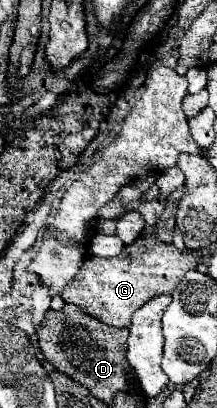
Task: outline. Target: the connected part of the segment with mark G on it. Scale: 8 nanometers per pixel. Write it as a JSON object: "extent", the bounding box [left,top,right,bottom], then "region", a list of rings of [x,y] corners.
{"extent":[61,166,195,328],"region":[[[177,166],[167,168],[158,175],[156,184],[161,192],[151,202],[123,204],[119,198],[115,198],[115,202],[101,208],[100,219],[117,219],[124,212],[137,210],[145,218],[145,228],[143,228],[141,236],[137,240],[133,240],[131,244],[123,246],[123,252],[115,258],[87,256],[79,276],[71,284],[67,284],[67,288],[63,288],[63,292],[61,292],[61,298],[65,302],[79,306],[89,316],[101,320],[103,324],[115,326],[115,328],[127,328],[131,324],[131,316],[137,308],[141,308],[145,302],[149,302],[157,294],[173,294],[173,290],[177,288],[181,278],[189,270],[195,270],[193,252],[181,254],[173,244],[165,244],[163,240],[159,240],[159,244],[151,244],[151,234],[155,230],[155,222],[159,220],[159,216],[165,208],[167,196],[171,194],[171,190],[177,190],[179,186],[185,184],[185,176]]]}

